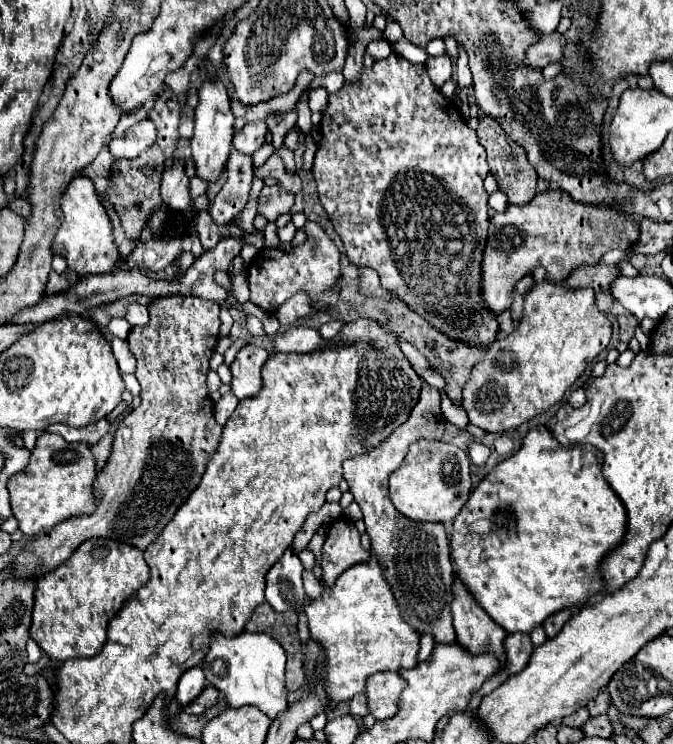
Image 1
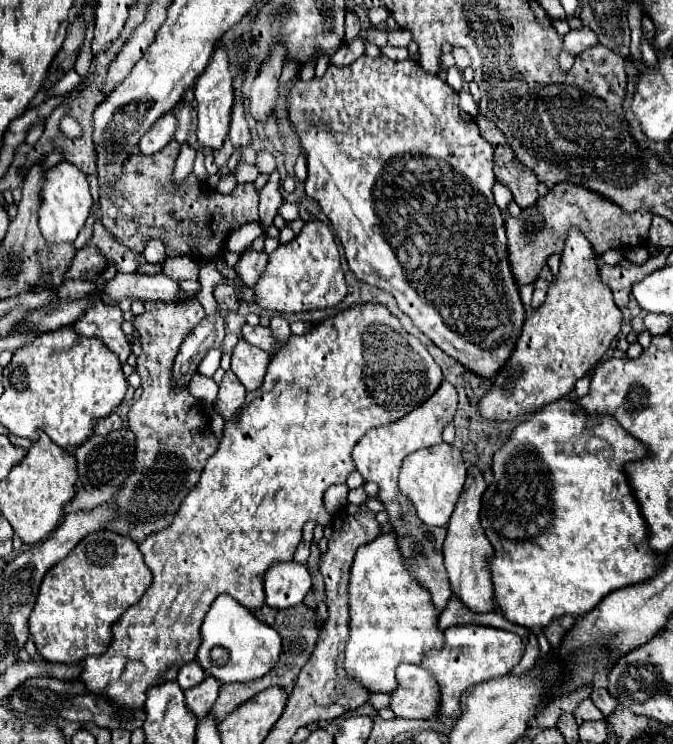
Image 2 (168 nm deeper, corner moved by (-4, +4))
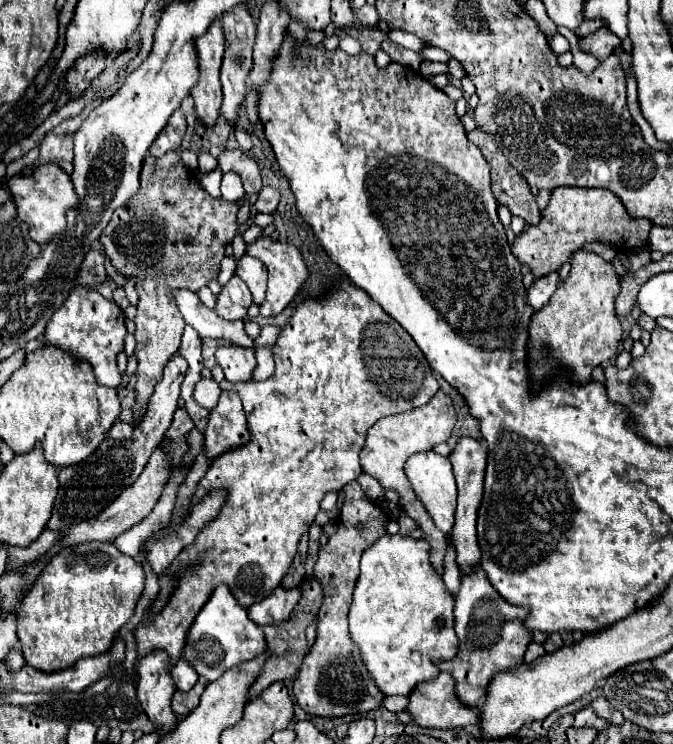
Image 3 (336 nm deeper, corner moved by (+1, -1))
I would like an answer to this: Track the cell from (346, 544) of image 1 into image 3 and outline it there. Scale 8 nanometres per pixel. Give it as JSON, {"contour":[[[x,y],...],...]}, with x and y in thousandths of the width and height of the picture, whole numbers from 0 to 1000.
{"contour":[[[517,648],[511,656],[511,680],[502,696],[502,712],[490,720],[490,728],[475,737],[473,755],[467,761],[467,774],[478,785],[481,809],[473,823],[473,855],[461,876],[455,879],[446,903],[437,914],[437,935],[443,946],[478,965],[499,965],[514,960],[535,960],[559,954],[571,933],[556,919],[541,887],[535,882],[532,868],[523,863],[517,849],[517,815],[523,809],[523,793],[535,774],[535,750],[544,737],[550,737],[565,720],[574,718],[574,699],[577,694],[559,680],[535,656],[532,648]]]}

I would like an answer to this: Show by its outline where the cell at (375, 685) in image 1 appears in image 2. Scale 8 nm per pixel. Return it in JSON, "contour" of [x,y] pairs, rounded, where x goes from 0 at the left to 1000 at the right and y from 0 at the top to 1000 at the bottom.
{"contour":[[[623,894],[590,897],[590,926],[581,931],[578,953],[587,964],[640,966],[649,958],[652,929],[643,910]]]}

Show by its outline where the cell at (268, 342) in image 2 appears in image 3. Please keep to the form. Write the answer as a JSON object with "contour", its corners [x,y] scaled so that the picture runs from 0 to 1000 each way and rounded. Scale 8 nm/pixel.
{"contour":[[[267,390],[267,392],[262,392],[259,401],[262,401],[262,409],[264,409],[276,435],[282,435],[297,449],[297,454],[330,454],[336,460],[357,462],[363,468],[377,462],[377,457],[366,449],[360,430],[342,433],[342,430],[321,425],[315,417],[309,417],[297,406],[297,401],[288,392]]]}

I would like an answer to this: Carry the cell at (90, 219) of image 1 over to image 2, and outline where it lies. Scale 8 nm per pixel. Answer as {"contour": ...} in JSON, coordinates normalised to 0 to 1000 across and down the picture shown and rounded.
{"contour":[[[91,216],[88,222],[70,230],[70,243],[64,249],[61,265],[64,273],[58,281],[58,305],[64,319],[73,327],[108,327],[117,310],[126,305],[126,297],[132,294],[132,284],[138,276],[129,235],[120,227],[114,227],[108,219]]]}

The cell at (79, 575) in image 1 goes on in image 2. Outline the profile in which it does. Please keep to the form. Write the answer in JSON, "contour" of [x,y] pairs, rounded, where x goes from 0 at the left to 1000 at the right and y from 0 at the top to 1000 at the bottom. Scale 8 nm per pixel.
{"contour":[[[144,714],[129,719],[91,757],[79,759],[67,770],[49,827],[43,832],[43,848],[52,859],[55,875],[73,891],[100,891],[100,894],[117,891],[129,880],[150,880],[165,864],[165,840],[212,802],[221,786],[224,786],[224,767],[215,759],[212,746],[198,724],[165,714]]]}

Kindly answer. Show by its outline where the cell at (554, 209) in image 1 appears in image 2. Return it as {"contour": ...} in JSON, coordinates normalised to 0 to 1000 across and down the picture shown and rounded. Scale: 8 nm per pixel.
{"contour":[[[828,246],[822,254],[816,254],[816,259],[810,265],[801,265],[798,273],[792,278],[774,281],[774,289],[768,292],[753,292],[750,294],[750,313],[753,313],[753,332],[756,332],[756,356],[759,356],[759,367],[765,380],[774,383],[789,383],[801,364],[810,359],[813,345],[822,340],[834,340],[840,321],[842,321],[842,310],[848,305],[857,305],[863,313],[869,313],[869,319],[875,321],[884,345],[893,345],[902,335],[926,335],[932,332],[944,332],[952,324],[958,327],[961,313],[964,313],[964,302],[967,302],[967,286],[964,284],[944,284],[941,289],[923,284],[914,273],[905,273],[902,267],[893,267],[890,262],[881,262],[878,257],[869,257],[869,251],[857,251],[851,246]]]}

